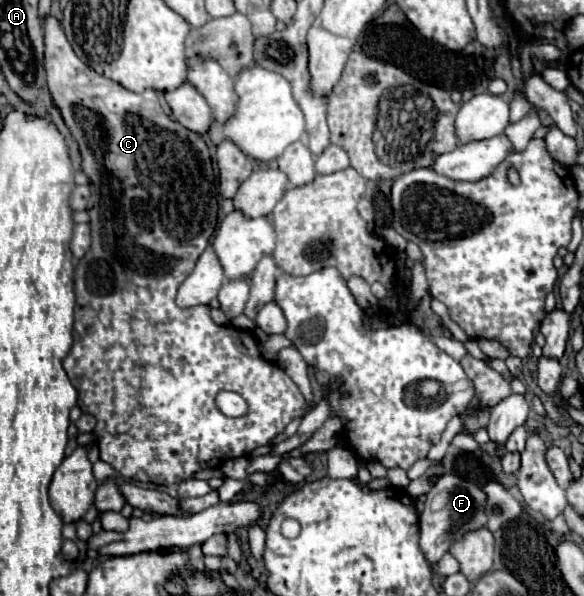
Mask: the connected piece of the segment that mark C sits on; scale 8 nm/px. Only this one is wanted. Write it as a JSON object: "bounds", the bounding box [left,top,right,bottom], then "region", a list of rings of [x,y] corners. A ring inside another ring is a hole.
{"bounds":[42,16,308,484],"region":[[[46,16],[42,20],[44,28],[44,66],[46,66],[46,84],[50,88],[52,104],[58,108],[64,124],[70,128],[72,138],[76,140],[82,156],[82,172],[90,178],[90,202],[88,202],[88,214],[90,214],[90,226],[92,226],[92,246],[84,254],[84,258],[76,266],[76,276],[74,276],[74,292],[76,292],[76,310],[74,310],[74,344],[64,358],[62,366],[72,380],[74,388],[78,390],[78,406],[82,412],[88,412],[96,418],[96,442],[100,448],[100,458],[110,464],[122,478],[126,480],[136,480],[136,482],[154,482],[154,484],[178,484],[180,480],[192,478],[196,472],[204,468],[218,468],[222,466],[224,460],[228,458],[238,458],[238,456],[248,456],[254,448],[270,444],[274,436],[282,434],[288,422],[296,416],[302,416],[308,406],[304,396],[300,394],[298,386],[292,382],[292,378],[278,366],[270,364],[268,360],[262,358],[262,354],[256,348],[254,336],[240,332],[234,326],[218,326],[210,318],[210,307],[207,305],[198,305],[192,308],[178,308],[174,298],[178,286],[188,278],[188,274],[194,270],[200,254],[204,252],[198,244],[196,238],[204,232],[204,220],[212,220],[212,232],[216,226],[216,214],[218,214],[218,190],[214,182],[214,170],[212,170],[212,160],[206,142],[200,138],[200,134],[184,128],[182,124],[170,120],[156,96],[154,90],[144,90],[140,94],[130,92],[122,88],[120,84],[96,74],[90,66],[86,66],[72,50],[70,42],[64,36],[64,30],[60,22],[54,16]],[[220,390],[230,390],[238,392],[246,402],[248,402],[248,412],[240,418],[226,418],[214,404],[214,398]]]}

